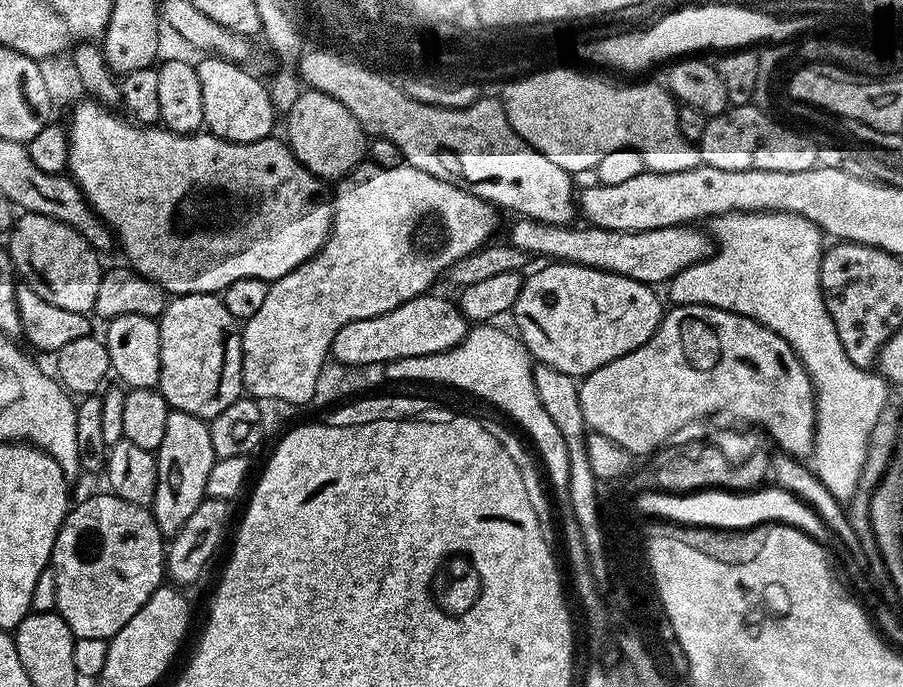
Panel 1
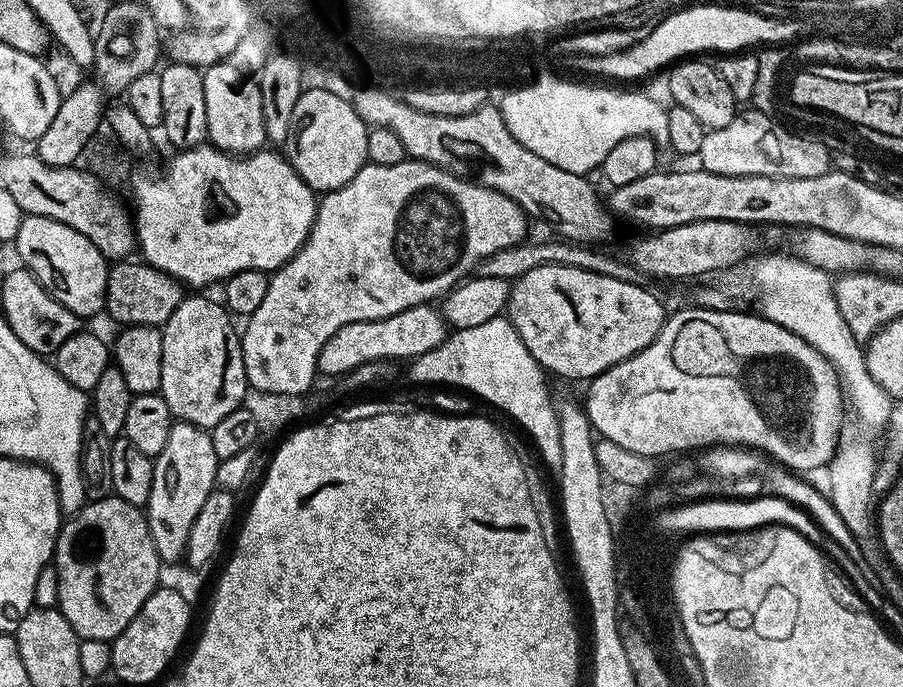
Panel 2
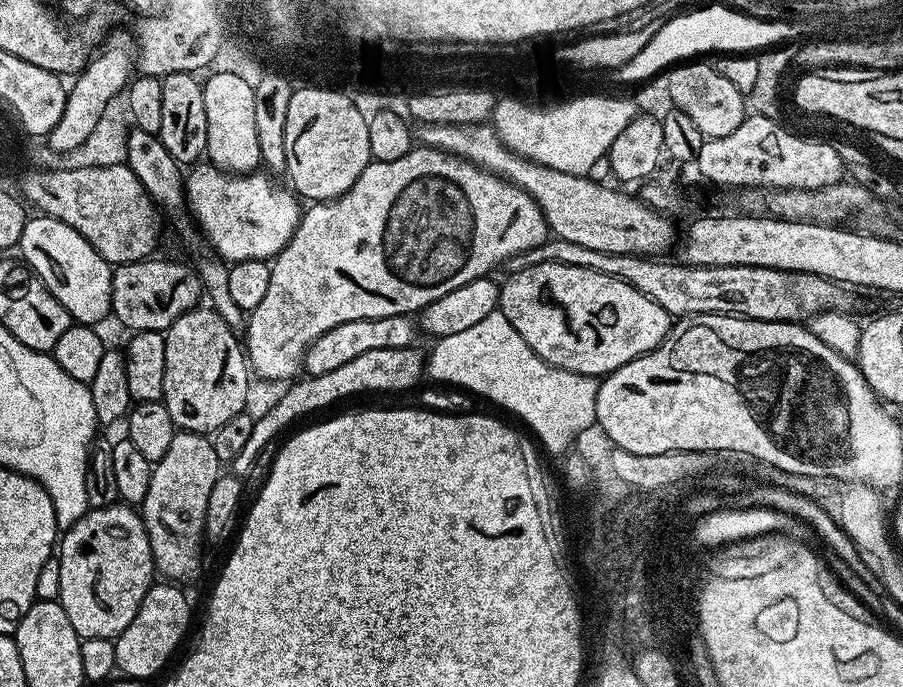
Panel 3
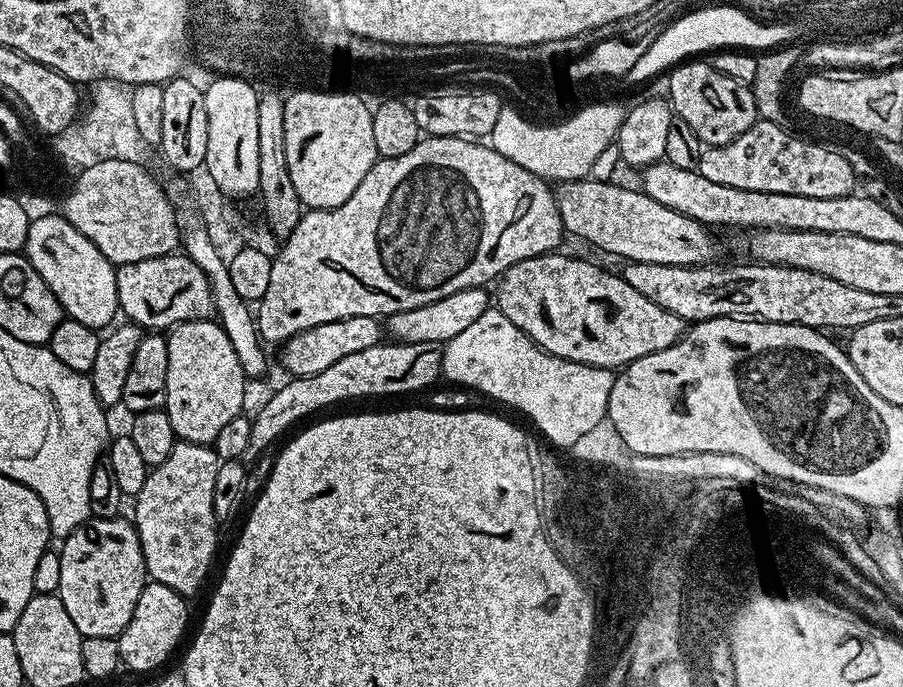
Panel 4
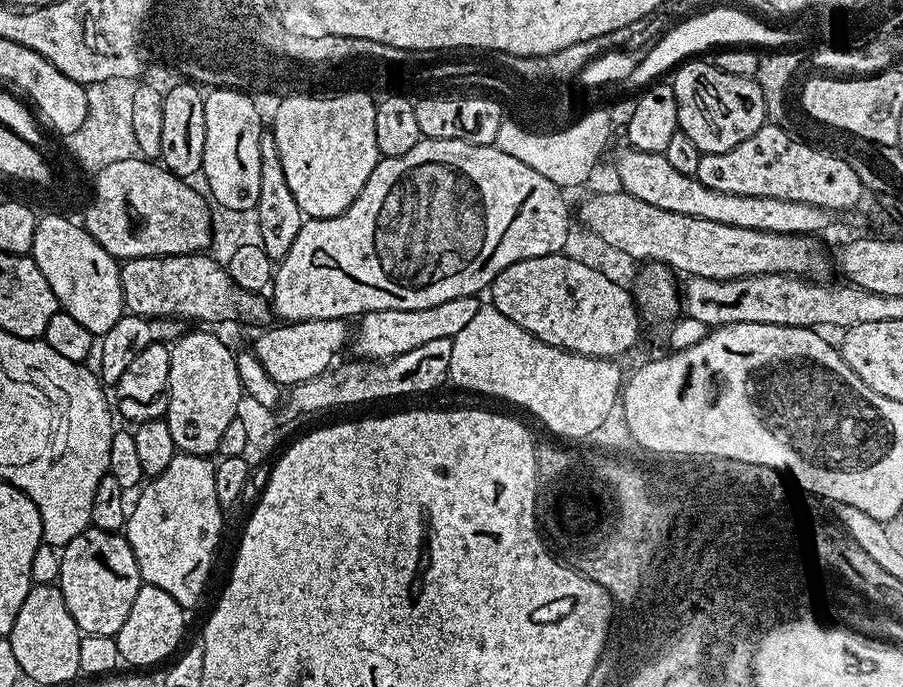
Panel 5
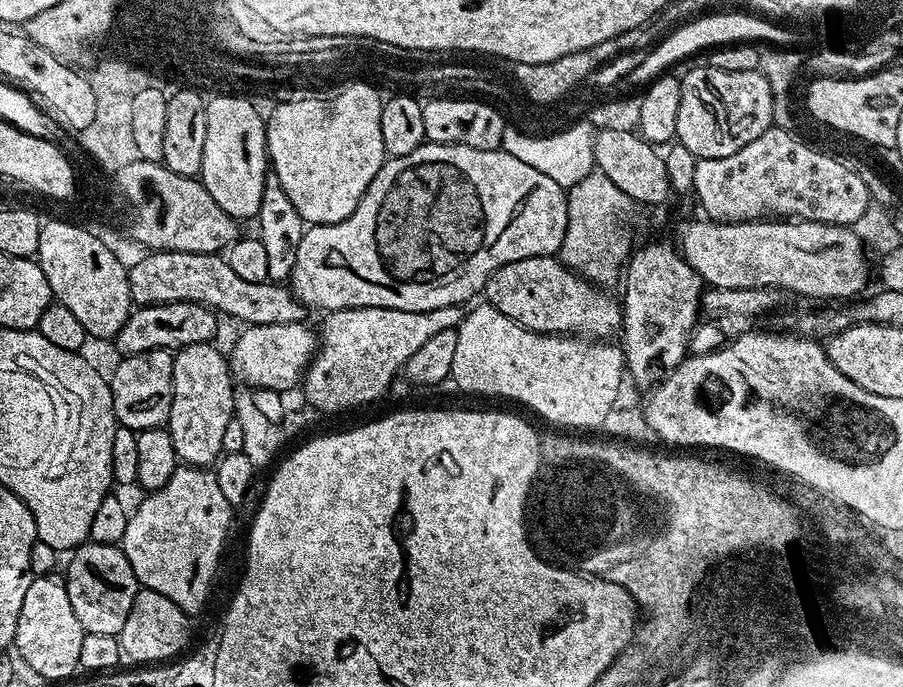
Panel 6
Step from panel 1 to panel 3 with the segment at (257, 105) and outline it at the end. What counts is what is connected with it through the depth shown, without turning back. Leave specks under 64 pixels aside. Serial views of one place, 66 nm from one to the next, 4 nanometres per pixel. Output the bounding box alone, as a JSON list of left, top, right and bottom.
[203,73,262,174]

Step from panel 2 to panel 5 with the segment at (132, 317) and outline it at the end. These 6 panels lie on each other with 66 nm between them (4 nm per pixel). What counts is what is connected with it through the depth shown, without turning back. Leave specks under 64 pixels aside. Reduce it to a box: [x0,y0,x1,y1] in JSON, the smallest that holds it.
[120,254,274,326]

